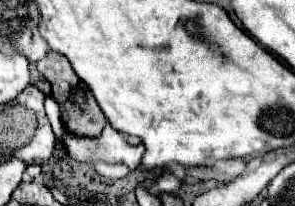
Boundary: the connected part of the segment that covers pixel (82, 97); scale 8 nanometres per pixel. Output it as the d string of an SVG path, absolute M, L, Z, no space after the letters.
M50 51L42 61L38 61L38 71L52 87L52 97L60 105L60 119L64 129L76 137L98 137L106 125L106 117L98 107L92 91L88 91L84 81L78 79L78 75L72 71L70 61L64 55Z

